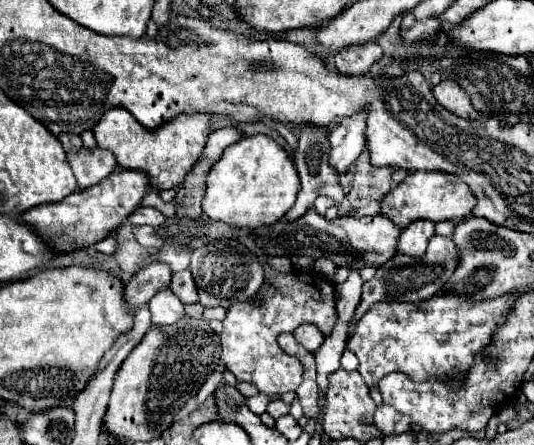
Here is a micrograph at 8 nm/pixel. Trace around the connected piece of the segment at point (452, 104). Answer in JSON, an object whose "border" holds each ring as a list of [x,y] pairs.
{"border":[[[443,80],[437,86],[433,86],[433,94],[437,102],[447,108],[449,112],[467,118],[467,120],[477,120],[479,112],[471,104],[471,96],[453,80]]]}

